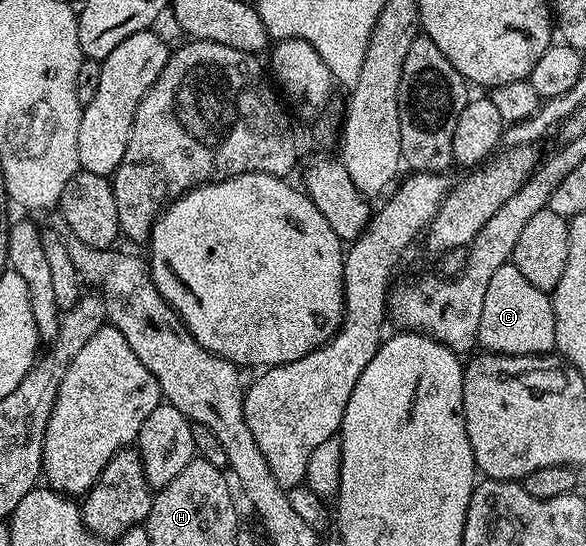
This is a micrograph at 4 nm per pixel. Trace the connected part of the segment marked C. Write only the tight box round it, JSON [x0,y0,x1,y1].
[479,261,556,355]

